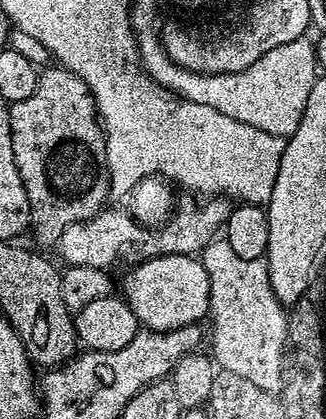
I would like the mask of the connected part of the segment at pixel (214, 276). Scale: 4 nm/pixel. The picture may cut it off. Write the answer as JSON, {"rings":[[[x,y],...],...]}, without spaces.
{"rings":[[[217,238],[211,243],[207,244],[206,247],[203,248],[203,251],[200,255],[200,261],[204,266],[207,276],[210,282],[210,306],[209,306],[209,321],[211,320],[211,324],[214,328],[213,334],[209,336],[209,344],[211,340],[211,344],[213,346],[213,350],[211,349],[212,357],[214,358],[216,365],[222,370],[227,371],[229,373],[238,374],[243,378],[252,382],[255,386],[260,386],[261,389],[266,392],[280,393],[281,387],[283,387],[283,377],[284,377],[284,359],[287,353],[287,331],[288,331],[288,313],[277,298],[277,296],[273,293],[272,283],[269,280],[269,272],[267,268],[267,263],[264,259],[245,259],[240,258],[233,251],[233,246],[229,245],[225,238]]]}

